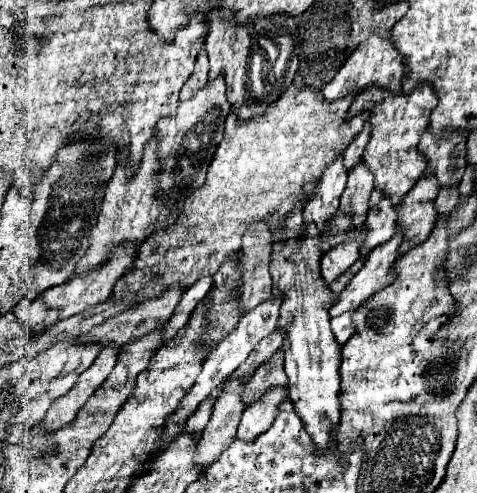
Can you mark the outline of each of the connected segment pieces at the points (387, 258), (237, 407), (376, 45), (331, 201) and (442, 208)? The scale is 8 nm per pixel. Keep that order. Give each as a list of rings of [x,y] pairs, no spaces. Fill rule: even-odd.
[[[394,234],[386,244],[380,244],[370,252],[360,272],[350,280],[338,300],[330,306],[330,318],[342,312],[360,308],[376,290],[392,284],[394,280],[394,260],[398,258],[398,246],[402,244],[402,234]]]
[[[226,382],[222,396],[216,400],[214,412],[202,434],[202,444],[198,444],[198,464],[208,468],[222,456],[222,452],[236,438],[238,420],[244,412],[244,402],[240,400],[244,386],[240,382]]]
[[[370,36],[368,40],[364,40],[346,60],[346,64],[338,70],[336,78],[326,84],[326,88],[322,90],[324,94],[324,100],[338,100],[342,96],[348,96],[348,94],[354,94],[358,96],[362,90],[370,88],[370,86],[378,86],[378,88],[386,88],[394,94],[400,92],[400,80],[402,80],[402,74],[404,74],[404,58],[398,54],[394,42],[390,38],[380,38],[380,36]]]
[[[336,158],[334,164],[330,164],[324,170],[322,180],[316,186],[316,196],[306,204],[304,208],[304,220],[306,224],[314,222],[316,228],[322,228],[330,216],[338,210],[340,194],[346,188],[346,170],[342,166],[342,158]]]
[[[446,188],[438,194],[436,198],[436,208],[438,208],[438,216],[442,216],[442,212],[450,212],[450,208],[454,208],[454,204],[458,202],[458,188]]]

